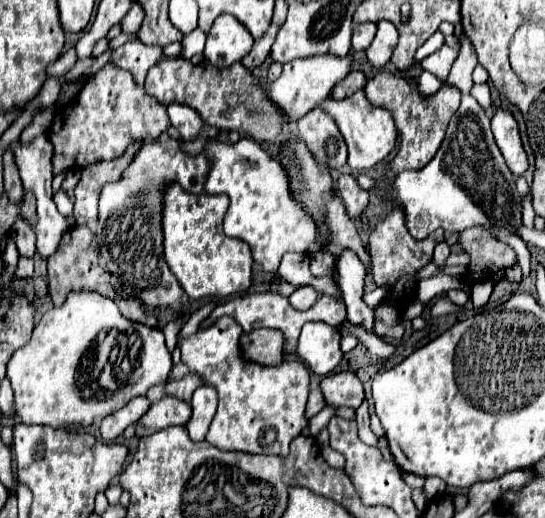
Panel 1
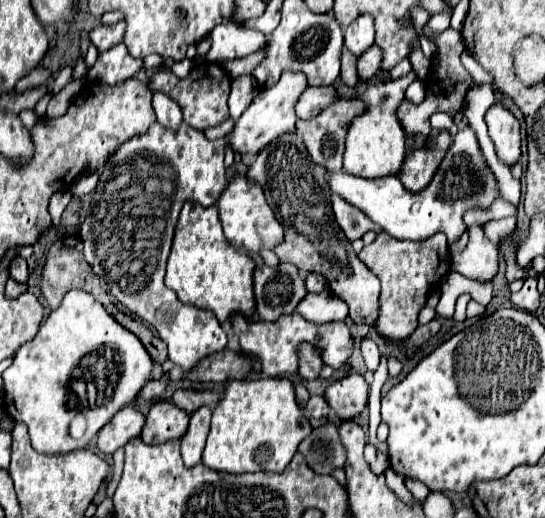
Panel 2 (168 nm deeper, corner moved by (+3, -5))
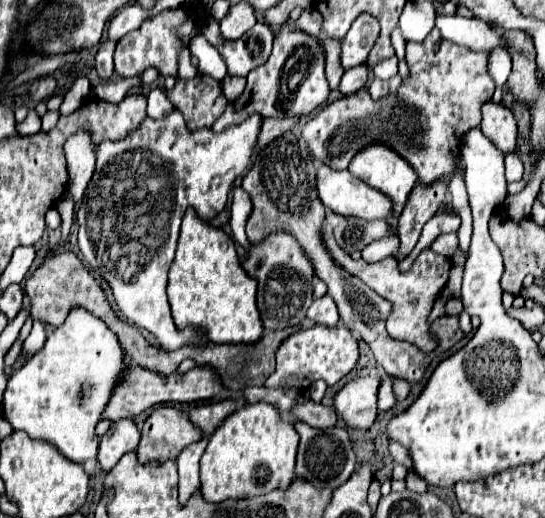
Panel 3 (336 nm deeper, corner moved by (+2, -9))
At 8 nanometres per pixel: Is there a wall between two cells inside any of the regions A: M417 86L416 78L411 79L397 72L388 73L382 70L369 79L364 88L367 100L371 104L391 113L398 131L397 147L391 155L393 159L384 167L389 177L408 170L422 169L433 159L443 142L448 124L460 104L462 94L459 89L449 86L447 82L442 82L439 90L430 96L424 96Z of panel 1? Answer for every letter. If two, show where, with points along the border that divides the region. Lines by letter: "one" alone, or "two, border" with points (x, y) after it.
A: one

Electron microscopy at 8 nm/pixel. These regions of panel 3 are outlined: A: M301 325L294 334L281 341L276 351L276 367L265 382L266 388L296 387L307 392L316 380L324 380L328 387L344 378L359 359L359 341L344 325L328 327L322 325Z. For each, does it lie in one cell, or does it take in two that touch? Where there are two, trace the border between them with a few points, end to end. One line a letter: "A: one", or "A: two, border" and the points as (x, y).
A: one

